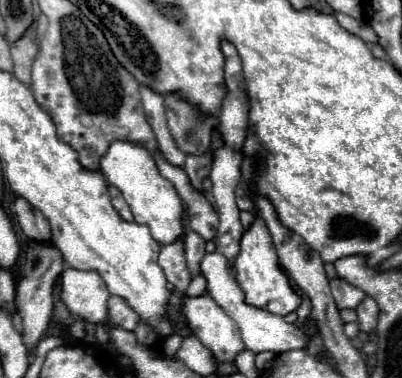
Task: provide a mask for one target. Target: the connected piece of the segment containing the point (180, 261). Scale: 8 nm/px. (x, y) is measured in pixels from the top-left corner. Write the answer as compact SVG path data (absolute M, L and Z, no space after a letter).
M184 233L174 243L162 245L158 263L164 269L166 279L174 285L174 293L170 297L170 305L180 307L180 297L188 289L190 279L192 279L190 269L186 265L186 257L184 257Z

